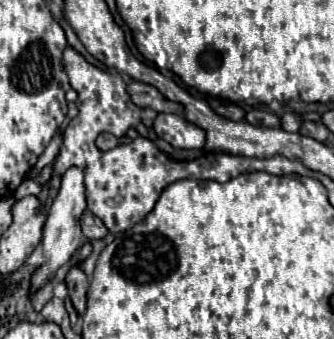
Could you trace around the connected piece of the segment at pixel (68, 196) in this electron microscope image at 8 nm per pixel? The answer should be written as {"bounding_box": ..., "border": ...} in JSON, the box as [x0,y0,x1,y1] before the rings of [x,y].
{"bounding_box":[32,168,86,290],"border":[[[68,168],[66,174],[62,176],[62,186],[58,192],[58,198],[54,200],[54,204],[48,210],[44,228],[42,228],[42,256],[44,256],[44,264],[40,264],[34,272],[32,272],[32,290],[42,288],[52,272],[56,272],[60,266],[64,266],[72,254],[82,246],[82,230],[80,230],[80,216],[86,210],[86,200],[84,200],[84,184],[82,184],[82,170],[80,168]]]}

